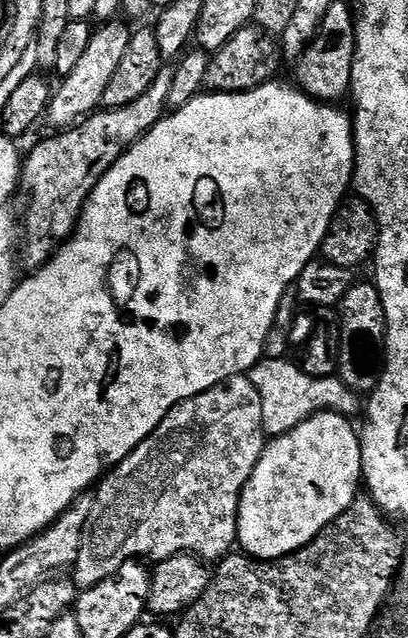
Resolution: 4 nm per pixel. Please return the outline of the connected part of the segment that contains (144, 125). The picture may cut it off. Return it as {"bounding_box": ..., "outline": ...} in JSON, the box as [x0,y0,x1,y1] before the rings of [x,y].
{"bounding_box":[22,67,173,267],"outline":[[[168,67],[161,68],[160,73],[153,81],[144,95],[136,102],[130,103],[121,109],[101,108],[75,124],[67,131],[61,132],[58,137],[48,137],[41,145],[32,149],[29,157],[25,156],[22,161],[22,185],[28,188],[28,229],[32,234],[28,241],[28,261],[32,267],[39,267],[45,261],[51,259],[53,253],[64,244],[73,233],[84,211],[84,205],[88,202],[88,196],[94,191],[94,187],[106,175],[106,171],[114,162],[131,147],[136,144],[148,130],[160,122],[165,112],[170,95],[171,79],[173,70]]]}

